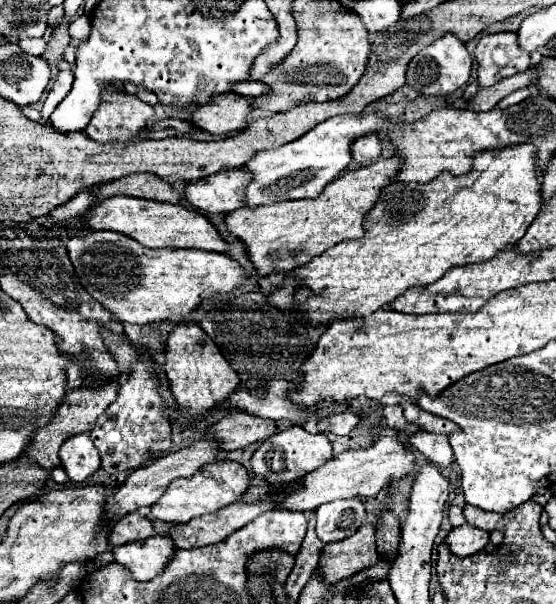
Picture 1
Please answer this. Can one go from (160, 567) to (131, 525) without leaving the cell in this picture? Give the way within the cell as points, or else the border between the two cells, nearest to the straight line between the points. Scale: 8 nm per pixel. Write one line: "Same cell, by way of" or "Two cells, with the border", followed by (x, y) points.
Two cells, with the border (112, 550), (135, 541), (148, 539), (158, 532)

